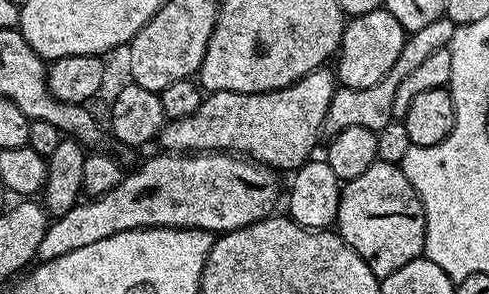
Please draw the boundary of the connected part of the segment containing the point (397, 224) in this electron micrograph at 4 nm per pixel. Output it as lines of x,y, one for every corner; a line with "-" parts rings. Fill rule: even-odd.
378,160
365,175
346,182
335,225
343,242
365,259
369,271
377,278
393,275
393,271
401,271
405,263
424,256
425,211
413,183
409,183
400,166

